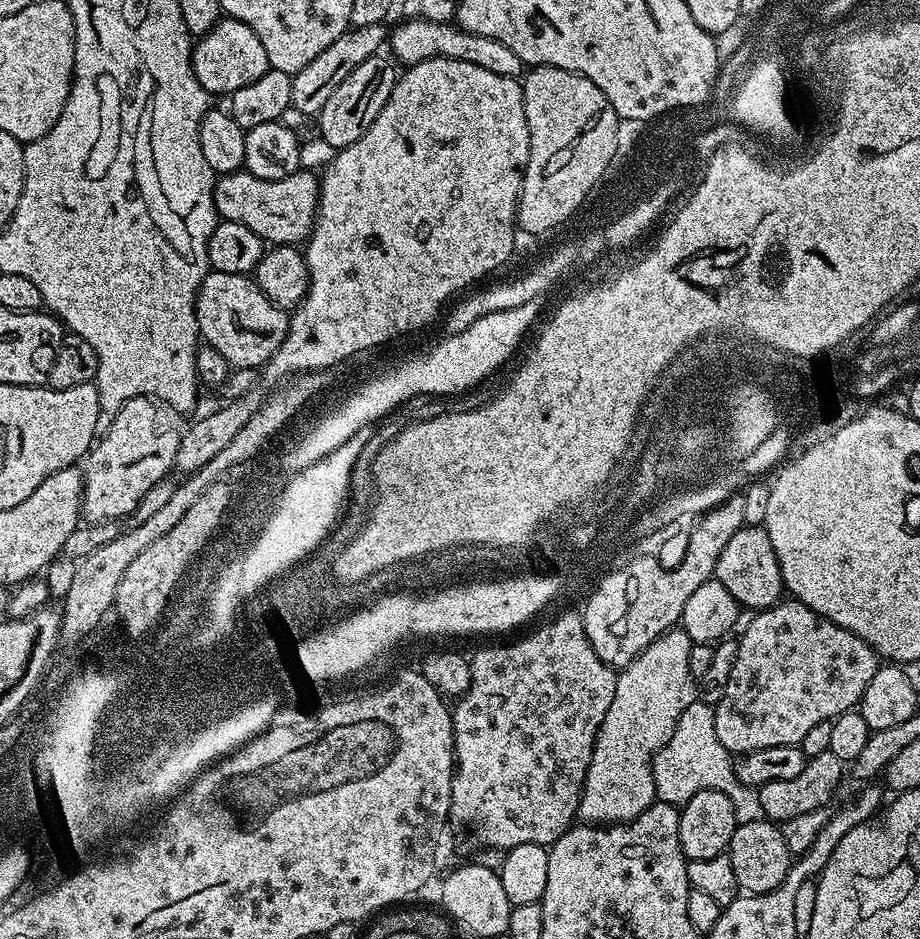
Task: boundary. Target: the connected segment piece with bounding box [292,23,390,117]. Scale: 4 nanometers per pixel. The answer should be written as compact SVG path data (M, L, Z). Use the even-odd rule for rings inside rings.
M383 23L361 28L349 27L347 32L334 38L334 42L330 42L330 46L326 46L326 50L322 50L322 54L318 54L314 62L310 62L310 66L292 76L292 108L304 116L315 117L319 114L326 98L330 98L330 94L334 94L334 90L342 86L345 78L358 66L362 66L362 62L366 62L381 51L380 43L383 40L385 43L390 36L389 29L384 27Z

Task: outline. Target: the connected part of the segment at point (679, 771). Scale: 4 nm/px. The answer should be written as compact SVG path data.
M700 698L693 699L692 704L682 710L674 734L652 757L652 773L657 797L665 804L682 806L690 798L694 798L694 794L711 788L726 793L737 813L744 814L754 804L753 789L740 783L740 779L736 777L733 753L718 740L713 705L704 703Z

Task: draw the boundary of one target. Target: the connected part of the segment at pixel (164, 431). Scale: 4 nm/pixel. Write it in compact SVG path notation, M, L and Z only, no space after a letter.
M135 396L124 405L144 408L144 436L112 436L105 431L89 451L82 468L82 516L93 525L116 522L120 520L119 516L130 515L139 506L140 499L168 471L172 472L176 463L182 437L181 413L147 396Z

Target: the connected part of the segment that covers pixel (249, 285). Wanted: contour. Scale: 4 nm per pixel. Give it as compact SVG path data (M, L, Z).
M209 271L196 295L196 321L203 343L218 350L233 369L259 369L267 364L286 338L289 319L289 313L270 302L251 275Z

